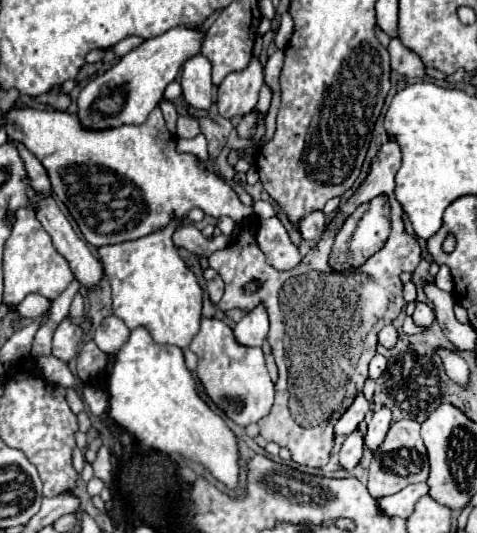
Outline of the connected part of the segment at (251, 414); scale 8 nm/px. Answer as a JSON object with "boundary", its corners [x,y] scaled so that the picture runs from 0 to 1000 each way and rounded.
{"boundary":[[[426,598],[421,621],[396,655],[413,666],[413,707],[434,745],[497,797],[518,801],[556,782],[572,760],[572,719],[556,692],[547,651],[514,651],[493,640],[488,617],[459,598]]]}

